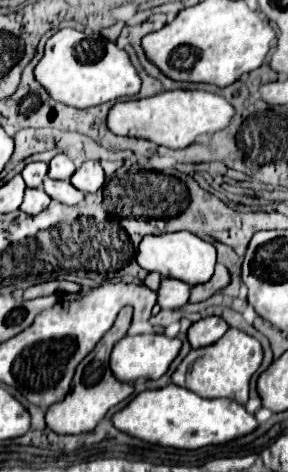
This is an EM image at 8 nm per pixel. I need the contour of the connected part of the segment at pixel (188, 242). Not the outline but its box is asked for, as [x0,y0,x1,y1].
[136,231,216,285]

